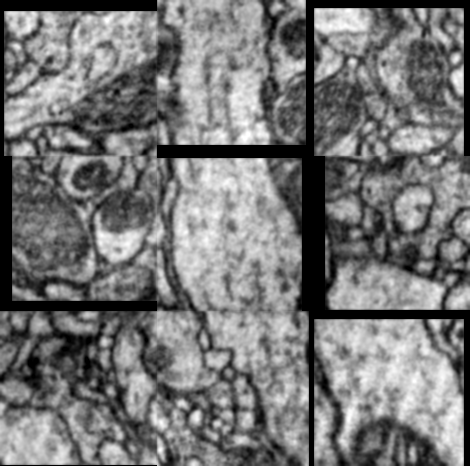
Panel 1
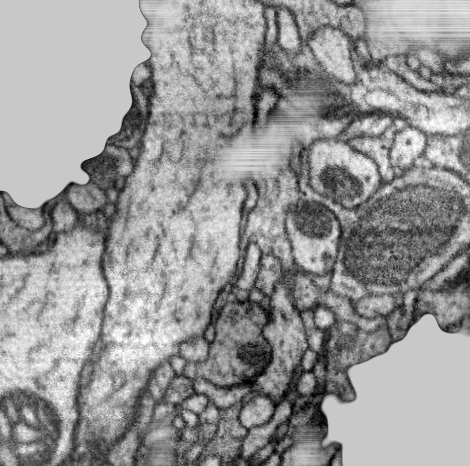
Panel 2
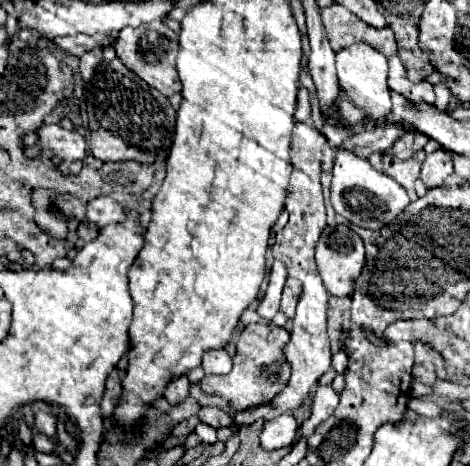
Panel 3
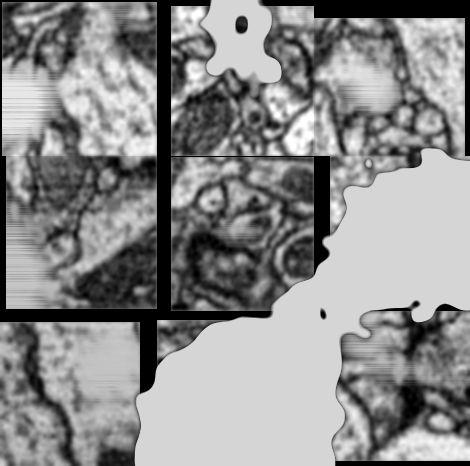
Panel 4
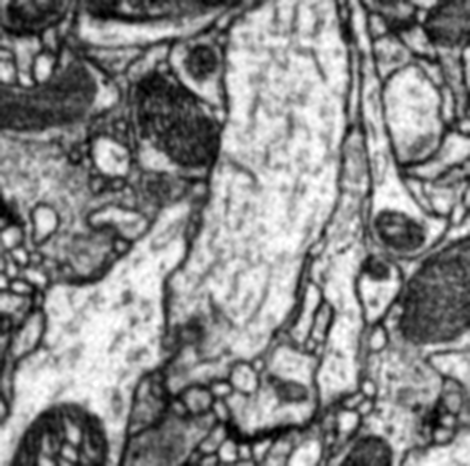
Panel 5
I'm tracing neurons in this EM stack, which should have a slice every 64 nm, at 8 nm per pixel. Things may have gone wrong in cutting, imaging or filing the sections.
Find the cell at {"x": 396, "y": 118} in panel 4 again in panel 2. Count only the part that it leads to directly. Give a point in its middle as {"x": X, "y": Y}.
{"x": 182, "y": 388}

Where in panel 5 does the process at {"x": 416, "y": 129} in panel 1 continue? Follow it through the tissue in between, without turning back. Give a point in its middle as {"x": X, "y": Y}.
{"x": 112, "y": 158}

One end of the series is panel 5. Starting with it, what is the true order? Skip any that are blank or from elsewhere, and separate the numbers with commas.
5, 3, 2, 1, 4

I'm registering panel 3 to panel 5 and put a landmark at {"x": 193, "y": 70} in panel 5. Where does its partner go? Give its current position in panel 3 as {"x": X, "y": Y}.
{"x": 144, "y": 54}

